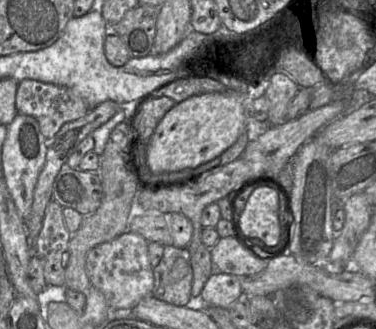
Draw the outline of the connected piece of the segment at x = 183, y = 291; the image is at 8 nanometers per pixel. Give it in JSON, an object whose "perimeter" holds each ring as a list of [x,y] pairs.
{"perimeter":[[[165,245],[153,275],[151,294],[155,298],[176,306],[185,306],[192,299],[193,270],[187,248]]]}

